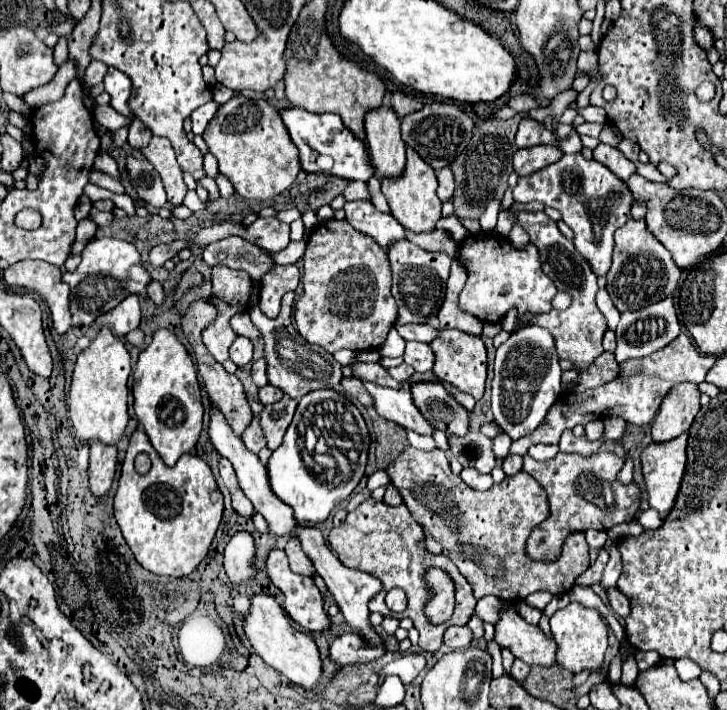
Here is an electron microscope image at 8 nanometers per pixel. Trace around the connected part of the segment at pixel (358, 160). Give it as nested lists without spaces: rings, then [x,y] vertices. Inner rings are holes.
[[[288,108],[280,112],[292,142],[300,150],[300,164],[308,172],[324,172],[324,174],[336,174],[338,178],[346,180],[370,180],[374,176],[372,158],[366,150],[366,144],[360,142],[340,120],[336,114],[314,114],[306,112],[304,108]],[[316,156],[330,156],[334,162],[316,162]]]

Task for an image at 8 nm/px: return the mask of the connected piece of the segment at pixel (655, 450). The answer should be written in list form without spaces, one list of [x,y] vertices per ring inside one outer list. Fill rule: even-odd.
[[[688,432],[664,444],[650,444],[642,452],[642,472],[646,480],[648,504],[656,508],[662,518],[668,516],[676,502],[680,482],[686,466]]]

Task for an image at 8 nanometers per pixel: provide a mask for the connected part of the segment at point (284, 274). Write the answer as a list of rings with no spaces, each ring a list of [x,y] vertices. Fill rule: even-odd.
[[[274,266],[268,274],[260,280],[260,310],[268,318],[276,318],[280,314],[282,296],[288,290],[296,290],[300,282],[298,268],[292,266]]]

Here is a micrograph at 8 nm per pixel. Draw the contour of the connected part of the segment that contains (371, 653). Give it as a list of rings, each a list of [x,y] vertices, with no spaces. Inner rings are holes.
[[[345,632],[338,636],[329,647],[329,655],[338,666],[346,664],[368,664],[384,656],[386,650],[380,646],[368,646],[356,632]]]

